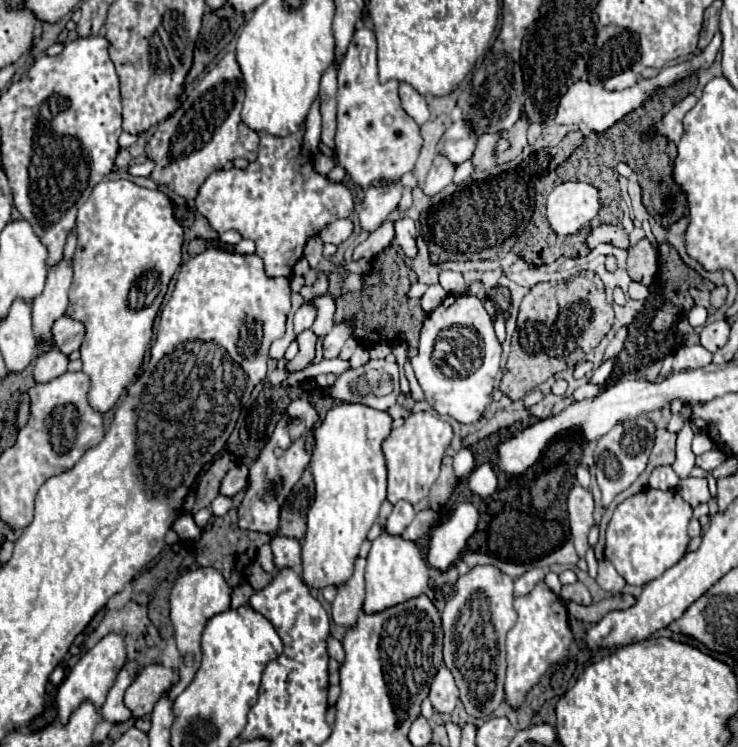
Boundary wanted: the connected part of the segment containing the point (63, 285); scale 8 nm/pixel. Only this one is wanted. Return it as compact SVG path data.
M64 257L50 267L44 291L34 299L34 333L38 339L50 335L52 323L66 313L68 289L72 283L72 265Z

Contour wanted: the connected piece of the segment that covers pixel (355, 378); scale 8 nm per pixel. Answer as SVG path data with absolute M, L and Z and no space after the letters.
M370 359L368 365L350 369L346 375L338 377L336 389L332 391L332 397L340 403L362 403L378 411L392 407L396 395L398 365L388 359Z

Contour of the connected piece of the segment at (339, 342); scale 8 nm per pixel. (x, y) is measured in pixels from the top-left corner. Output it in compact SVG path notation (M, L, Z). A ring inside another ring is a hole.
M342 323L342 325L334 325L334 329L324 337L324 359L336 359L346 343L346 339L350 337L352 333L352 327L348 323Z

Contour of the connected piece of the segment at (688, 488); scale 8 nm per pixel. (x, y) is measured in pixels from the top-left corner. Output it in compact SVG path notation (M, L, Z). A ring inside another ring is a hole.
M687 477L680 480L680 495L692 505L696 507L698 503L706 503L710 499L710 491L708 491L708 481L704 477Z

